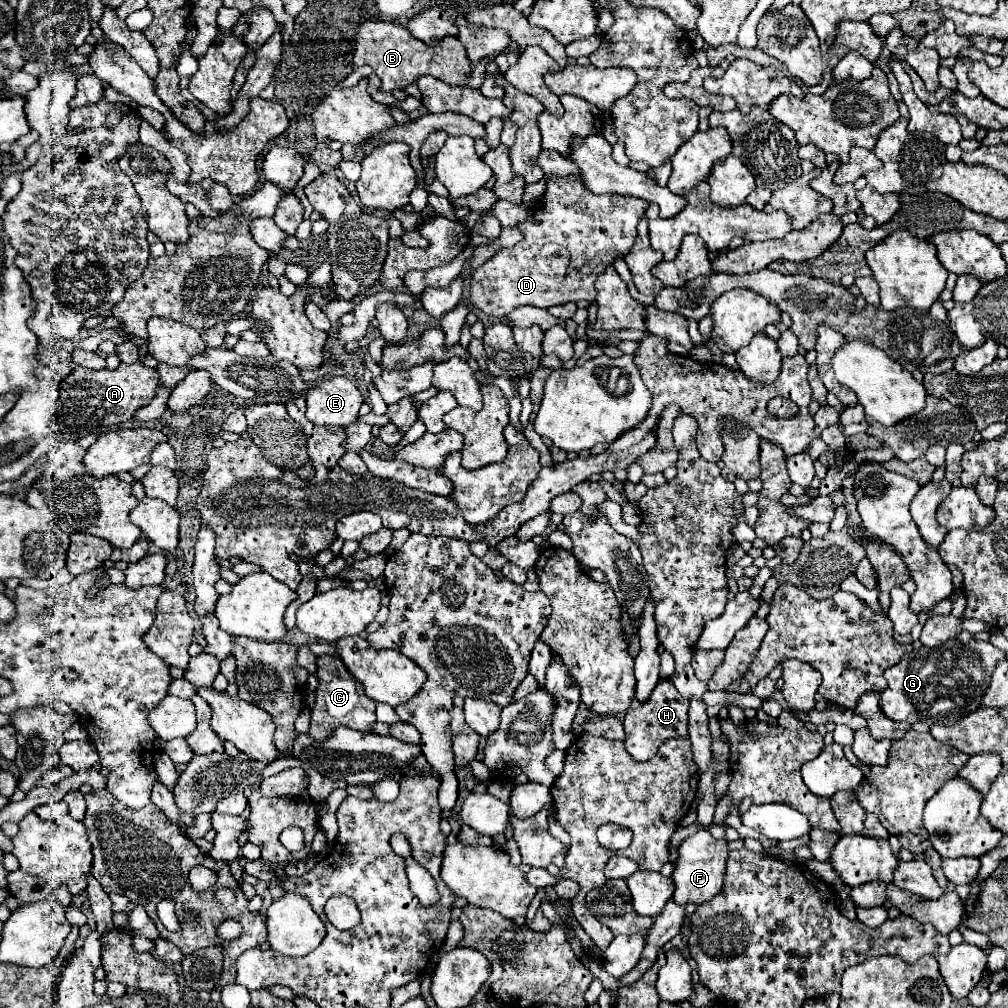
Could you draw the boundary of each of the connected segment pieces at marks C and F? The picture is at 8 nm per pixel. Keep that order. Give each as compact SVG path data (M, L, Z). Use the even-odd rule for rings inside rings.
M320 656L318 658L318 670L316 670L320 684L316 690L316 704L312 708L312 722L310 722L310 736L316 742L328 740L338 726L348 726L352 730L360 732L372 732L372 724L376 722L376 704L364 696L364 690L360 688L360 682L348 672L344 662L334 656Z
M698 830L694 836L688 836L680 844L680 858L674 870L674 902L676 904L702 904L712 900L712 896L722 892L724 874L726 874L726 860L728 860L728 842L716 840L710 836L708 830Z

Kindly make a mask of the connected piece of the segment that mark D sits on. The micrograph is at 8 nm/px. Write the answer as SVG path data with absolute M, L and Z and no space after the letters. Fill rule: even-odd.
M578 176L566 178L548 178L546 192L542 196L542 206L536 212L530 212L524 222L518 224L524 240L512 248L502 248L494 254L490 262L480 266L470 284L468 306L482 310L488 316L504 318L516 306L536 306L550 308L556 304L594 298L594 280L600 276L616 258L622 258L630 252L636 240L636 226L642 220L648 208L646 200L632 196L612 196L612 194L592 194Z

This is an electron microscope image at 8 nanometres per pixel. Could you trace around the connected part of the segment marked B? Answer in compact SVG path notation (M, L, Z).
M364 22L364 24L360 24L358 34L356 34L354 68L360 68L360 66L370 66L376 72L376 76L382 80L384 92L404 90L406 86L414 84L424 74L430 74L446 84L464 86L472 74L472 64L470 64L466 50L458 38L448 36L432 48L432 46L426 46L424 42L416 40L400 24L390 24L390 22Z

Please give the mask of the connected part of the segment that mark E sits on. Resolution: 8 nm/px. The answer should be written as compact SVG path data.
M334 376L328 380L318 382L316 386L310 386L306 392L306 402L308 402L308 410L306 410L306 418L318 426L324 424L334 424L334 426L350 426L358 420L358 410L364 402L360 390L346 380L344 376Z

